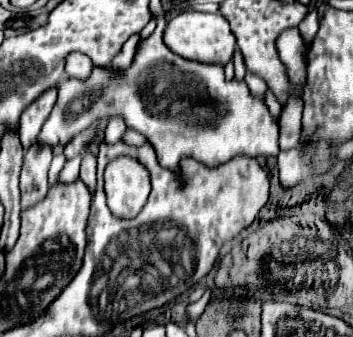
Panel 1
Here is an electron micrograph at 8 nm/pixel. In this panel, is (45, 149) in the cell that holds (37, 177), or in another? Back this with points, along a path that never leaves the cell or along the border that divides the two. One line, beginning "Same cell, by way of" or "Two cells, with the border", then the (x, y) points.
Same cell, by way of (42, 163)

